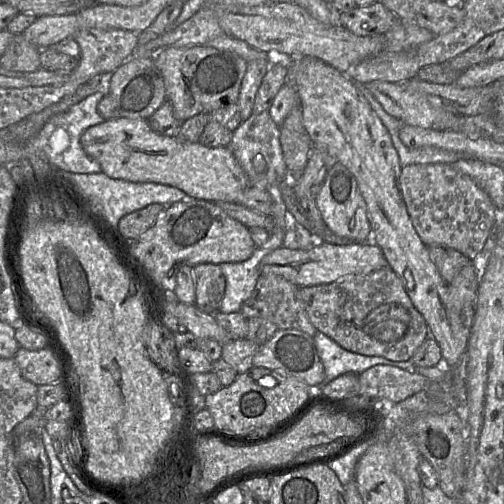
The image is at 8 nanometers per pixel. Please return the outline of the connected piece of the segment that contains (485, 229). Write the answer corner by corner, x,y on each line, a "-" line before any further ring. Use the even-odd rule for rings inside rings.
445,163
402,166
399,189
413,227
427,247
444,246
474,260
495,225
496,207
473,179

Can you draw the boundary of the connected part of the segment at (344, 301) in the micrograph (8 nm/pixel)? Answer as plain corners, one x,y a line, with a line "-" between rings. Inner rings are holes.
389,266
369,273
345,275
329,284
298,287
297,297
317,330
353,353
404,362
429,337
426,321

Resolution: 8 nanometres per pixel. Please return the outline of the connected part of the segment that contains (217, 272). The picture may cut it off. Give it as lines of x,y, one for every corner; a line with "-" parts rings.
199,264
192,268
196,306
205,312
218,312
226,281
218,264

